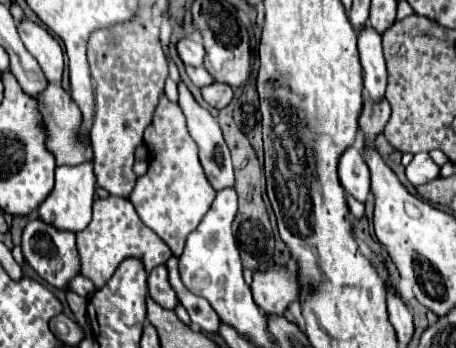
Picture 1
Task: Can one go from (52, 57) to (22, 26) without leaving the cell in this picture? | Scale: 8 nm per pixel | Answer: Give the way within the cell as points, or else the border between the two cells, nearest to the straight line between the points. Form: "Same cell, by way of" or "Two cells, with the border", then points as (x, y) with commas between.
Same cell, by way of (52, 56)

